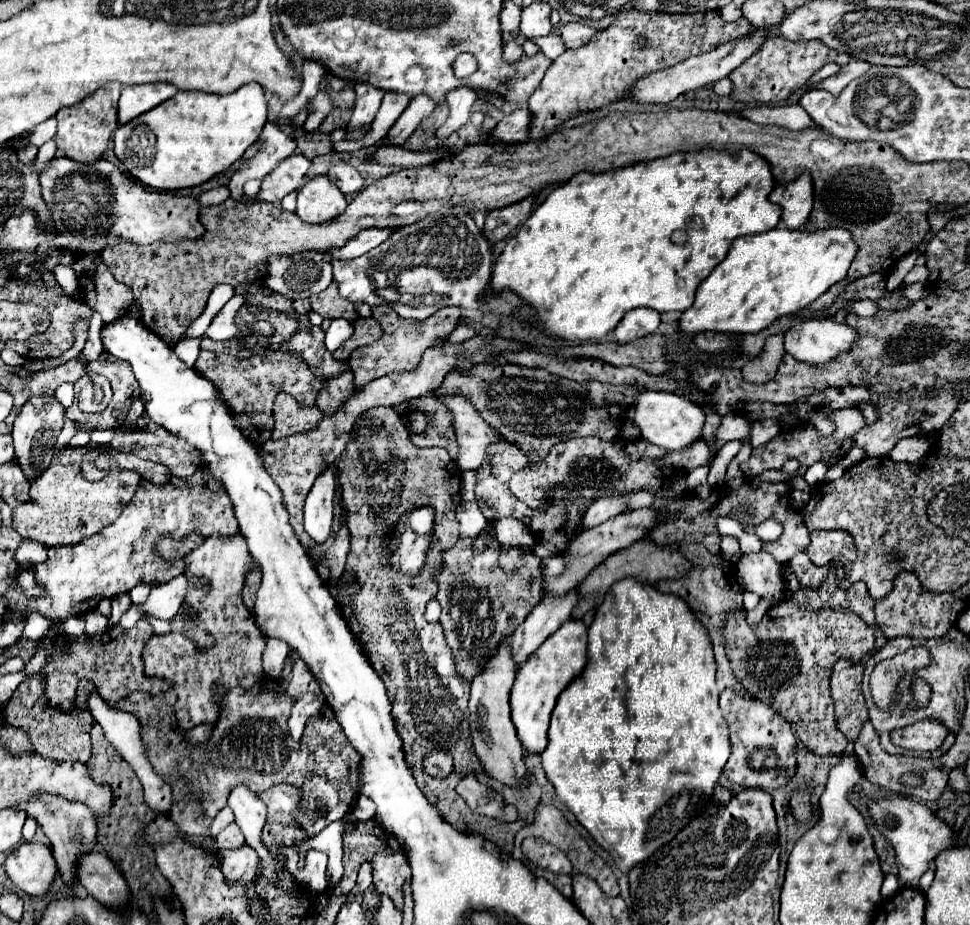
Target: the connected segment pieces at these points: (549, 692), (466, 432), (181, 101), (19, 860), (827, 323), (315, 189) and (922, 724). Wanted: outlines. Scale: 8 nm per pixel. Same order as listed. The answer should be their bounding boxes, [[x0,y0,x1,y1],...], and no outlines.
[[511,619,587,753],[437,395,505,469],[115,83,267,189],[5,841,57,897],[785,319,857,365],[295,175,347,223],[891,717,949,751]]

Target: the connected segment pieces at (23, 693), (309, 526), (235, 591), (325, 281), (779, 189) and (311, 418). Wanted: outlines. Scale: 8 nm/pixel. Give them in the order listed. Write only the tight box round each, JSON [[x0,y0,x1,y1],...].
[[3,673,91,763],[305,463,337,543],[143,535,265,729],[265,251,331,301],[769,173,813,230],[271,393,323,439]]

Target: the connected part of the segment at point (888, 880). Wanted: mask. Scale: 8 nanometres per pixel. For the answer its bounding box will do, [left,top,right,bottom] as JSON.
[881,873,899,897]

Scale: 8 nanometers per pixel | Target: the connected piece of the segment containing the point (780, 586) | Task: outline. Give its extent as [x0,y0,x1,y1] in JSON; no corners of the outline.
[737,553,785,605]

